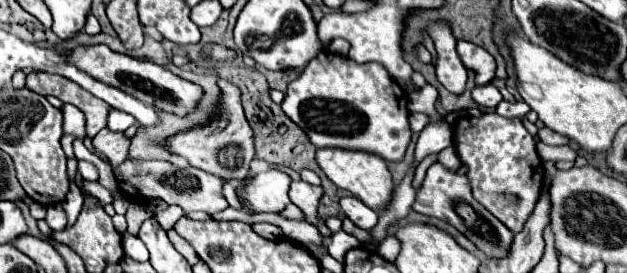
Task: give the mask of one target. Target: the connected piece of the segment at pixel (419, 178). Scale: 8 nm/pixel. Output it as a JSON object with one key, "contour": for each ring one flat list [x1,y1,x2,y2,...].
{"contour":[[430,154,430,155,426,156,416,167,414,178,412,181,412,187,415,190,417,190,420,187,420,185,425,177,426,170,435,161,437,161,437,154]]}

